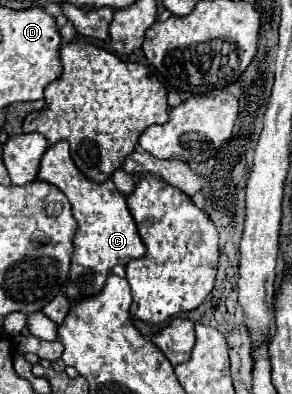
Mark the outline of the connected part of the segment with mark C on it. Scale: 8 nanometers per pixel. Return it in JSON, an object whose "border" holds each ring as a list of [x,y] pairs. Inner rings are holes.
{"border":[[[56,142],[52,144],[42,160],[40,160],[40,180],[46,180],[60,188],[66,198],[72,204],[72,214],[78,222],[78,230],[74,236],[74,254],[72,254],[72,268],[70,268],[70,284],[68,284],[68,300],[84,298],[96,294],[108,276],[108,272],[116,266],[130,262],[132,258],[144,256],[144,244],[138,238],[138,230],[134,224],[134,218],[130,216],[130,210],[126,206],[126,198],[118,192],[112,180],[106,180],[102,184],[96,184],[88,180],[70,158],[68,142]],[[76,268],[80,270],[74,270]]]}

